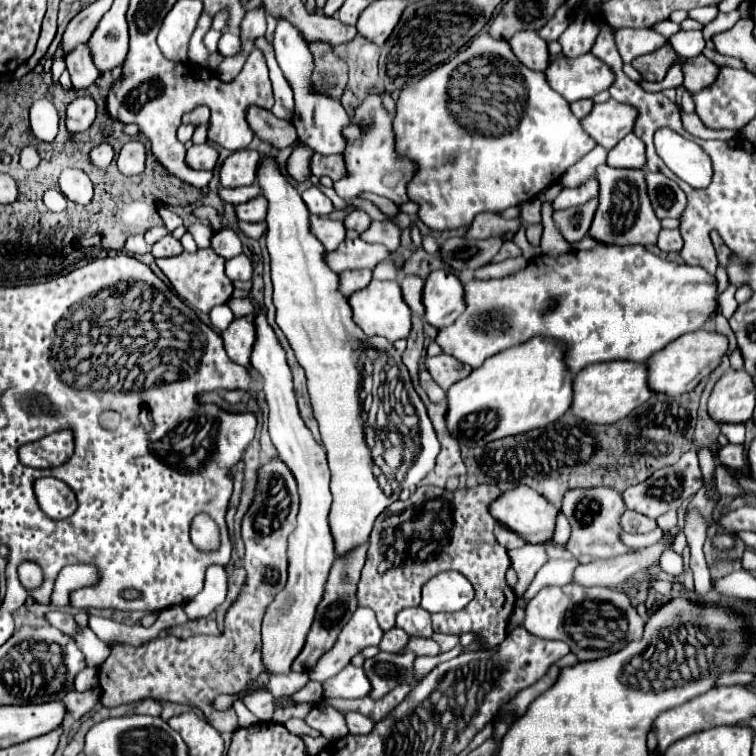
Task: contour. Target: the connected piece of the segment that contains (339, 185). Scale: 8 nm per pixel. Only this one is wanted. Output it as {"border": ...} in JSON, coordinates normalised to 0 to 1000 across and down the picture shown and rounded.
{"border":[[[491,120],[483,134],[470,144],[470,152],[464,157],[464,165],[456,171],[456,181],[462,184],[462,192],[459,192],[459,226],[462,231],[454,234],[451,239],[443,239],[440,242],[440,250],[448,261],[454,261],[456,266],[472,261],[478,253],[491,253],[491,255],[499,255],[504,261],[512,261],[517,263],[522,271],[533,271],[541,266],[538,261],[538,239],[544,237],[544,231],[549,229],[549,216],[541,213],[541,210],[533,210],[522,202],[522,179],[520,179],[520,149],[512,149],[507,144],[507,136],[504,136],[504,128]]]}

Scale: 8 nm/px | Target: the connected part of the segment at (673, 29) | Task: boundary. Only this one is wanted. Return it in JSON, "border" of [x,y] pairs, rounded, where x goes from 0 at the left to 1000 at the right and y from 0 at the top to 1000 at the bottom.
{"border":[[[874,28],[874,30],[866,30],[864,33],[864,38],[869,41],[869,44],[874,44],[880,52],[885,52],[885,49],[890,49],[893,44],[898,44],[901,41],[901,33],[896,33],[896,30],[890,30],[890,28]]]}

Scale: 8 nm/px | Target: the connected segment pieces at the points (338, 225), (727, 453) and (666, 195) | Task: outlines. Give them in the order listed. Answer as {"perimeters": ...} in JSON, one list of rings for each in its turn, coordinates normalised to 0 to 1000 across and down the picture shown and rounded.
{"perimeters":[[[[411,284],[411,308],[417,313],[422,313],[425,324],[433,332],[446,329],[446,324],[456,316],[456,300],[451,292],[440,292],[435,287],[422,287],[422,284]]],[[[959,589],[951,594],[951,610],[959,612],[967,620],[988,620],[991,623],[991,607],[985,602],[985,591],[983,589]]],[[[856,229],[856,245],[866,284],[872,290],[903,284],[903,276],[909,274],[909,258],[893,239],[880,234],[877,229]]]]}

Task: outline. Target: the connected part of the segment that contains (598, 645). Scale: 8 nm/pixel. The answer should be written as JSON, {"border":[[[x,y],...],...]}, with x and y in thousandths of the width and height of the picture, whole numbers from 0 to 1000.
{"border":[[[758,771],[745,776],[718,776],[697,798],[692,821],[692,829],[716,845],[747,848],[766,874],[787,874],[821,861],[829,853],[829,845],[835,851],[851,843],[851,827],[853,821],[843,813],[827,784],[798,776],[771,779]]]}

